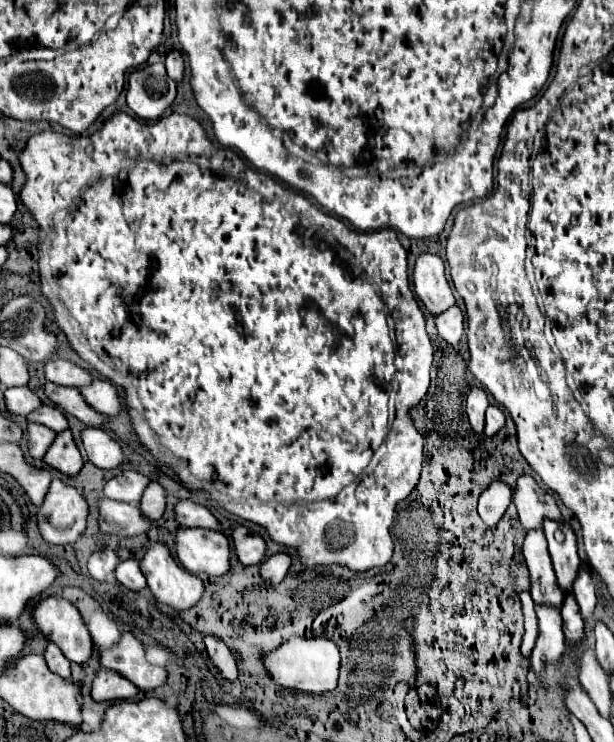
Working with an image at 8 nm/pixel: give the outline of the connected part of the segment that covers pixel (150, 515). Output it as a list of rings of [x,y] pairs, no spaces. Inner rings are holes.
[[[149,483],[145,493],[141,495],[139,509],[149,519],[149,523],[157,521],[165,511],[165,489],[159,483]]]

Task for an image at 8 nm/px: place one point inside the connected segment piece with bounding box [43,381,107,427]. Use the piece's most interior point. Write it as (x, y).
(68, 399)

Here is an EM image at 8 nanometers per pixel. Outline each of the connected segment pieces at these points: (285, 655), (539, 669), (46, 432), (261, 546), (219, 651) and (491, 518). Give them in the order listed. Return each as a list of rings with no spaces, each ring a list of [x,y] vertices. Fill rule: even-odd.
[[[293,637],[287,643],[283,643],[279,649],[263,655],[263,667],[279,687],[319,695],[337,687],[339,649],[331,639],[325,637],[315,637],[315,639]]]
[[[535,605],[535,613],[539,619],[539,637],[531,651],[531,665],[537,675],[545,673],[545,667],[549,663],[557,663],[561,659],[561,653],[565,649],[565,635],[561,629],[561,615],[559,607],[541,607]]]
[[[29,423],[27,425],[27,435],[29,435],[29,443],[27,443],[29,445],[29,455],[35,457],[35,459],[41,459],[47,453],[47,449],[53,443],[53,439],[55,439],[57,433],[51,431],[45,425]]]
[[[239,525],[231,533],[231,543],[235,547],[235,555],[243,565],[259,565],[265,555],[265,541],[251,533],[247,527]]]
[[[211,635],[205,637],[205,647],[207,647],[207,655],[213,663],[213,667],[219,671],[219,675],[227,681],[235,681],[237,679],[237,663],[233,653],[227,649],[227,645]]]
[[[499,479],[491,481],[491,485],[479,497],[479,515],[483,523],[497,525],[509,503],[511,503],[511,487]]]

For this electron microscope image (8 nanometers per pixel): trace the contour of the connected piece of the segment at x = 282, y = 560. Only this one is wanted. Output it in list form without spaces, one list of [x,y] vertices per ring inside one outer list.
[[[277,553],[259,565],[259,575],[261,579],[277,585],[285,579],[289,567],[291,567],[291,557],[287,553]]]

